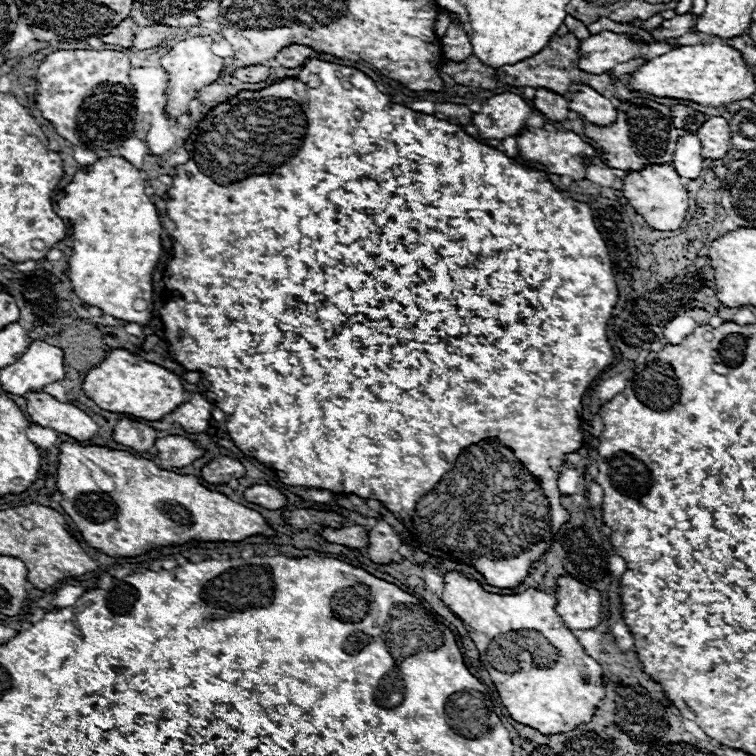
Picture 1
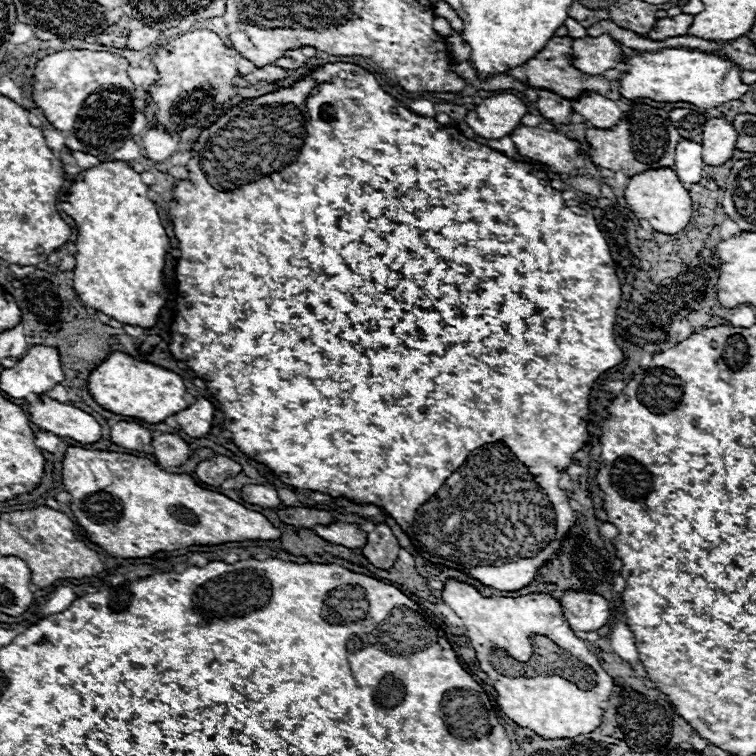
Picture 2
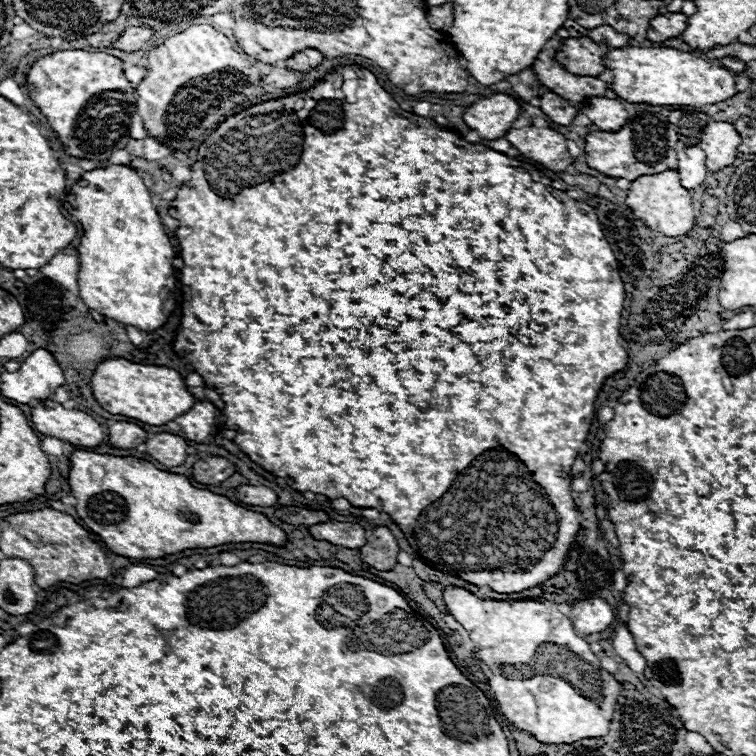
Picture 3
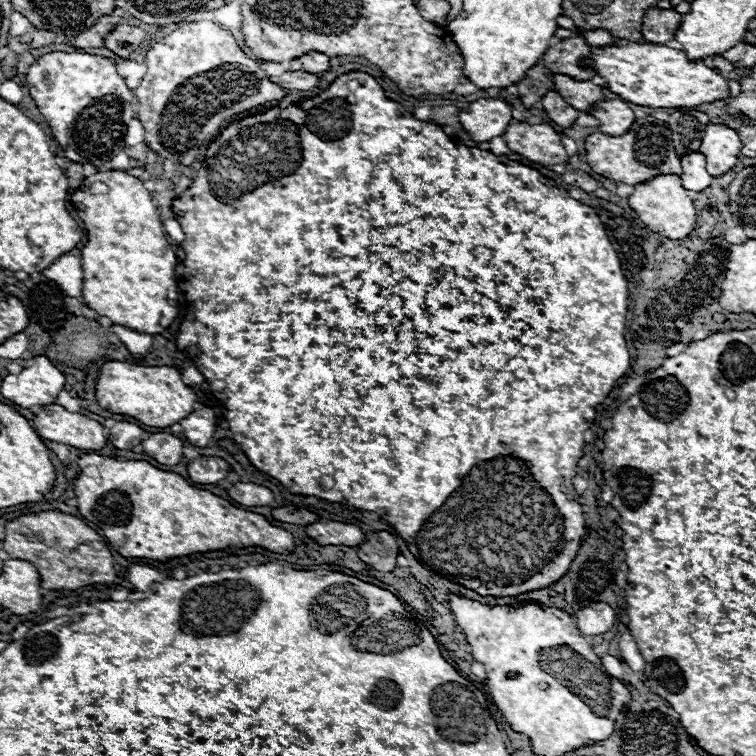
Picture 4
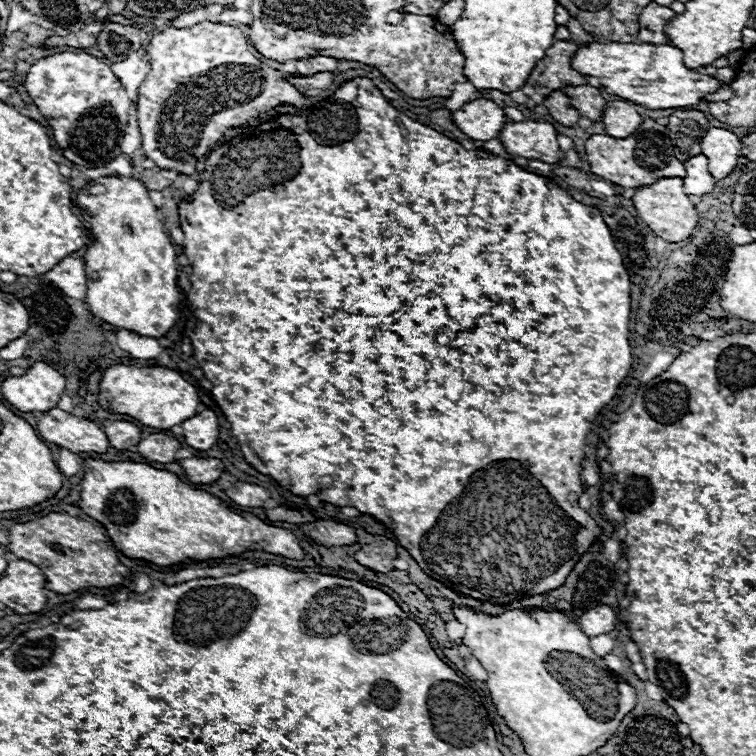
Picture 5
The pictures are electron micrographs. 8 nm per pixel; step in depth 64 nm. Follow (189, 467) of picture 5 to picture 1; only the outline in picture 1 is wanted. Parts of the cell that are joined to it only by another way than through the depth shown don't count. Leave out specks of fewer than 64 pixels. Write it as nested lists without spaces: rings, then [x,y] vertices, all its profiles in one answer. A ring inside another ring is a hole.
[[[218,456],[212,462],[202,466],[202,478],[210,484],[226,484],[230,480],[238,480],[246,474],[244,466],[228,456]]]

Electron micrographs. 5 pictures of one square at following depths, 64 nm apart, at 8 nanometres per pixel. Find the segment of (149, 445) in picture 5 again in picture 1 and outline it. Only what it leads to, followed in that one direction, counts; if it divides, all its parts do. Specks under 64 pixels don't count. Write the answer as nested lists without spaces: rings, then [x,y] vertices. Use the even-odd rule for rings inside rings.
[[[164,436],[156,440],[158,450],[158,466],[160,468],[182,468],[192,464],[196,458],[200,458],[204,452],[188,438],[184,436]]]

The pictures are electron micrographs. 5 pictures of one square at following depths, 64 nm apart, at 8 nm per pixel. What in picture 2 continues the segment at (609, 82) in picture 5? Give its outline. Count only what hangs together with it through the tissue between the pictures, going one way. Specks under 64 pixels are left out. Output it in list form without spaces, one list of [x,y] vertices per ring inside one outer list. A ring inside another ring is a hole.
[[[664,48],[656,52],[632,52],[626,60],[626,72],[620,78],[620,94],[628,100],[636,98],[650,98],[658,102],[688,102],[700,108],[714,108],[728,100],[740,98],[744,92],[748,92],[748,84],[740,80],[740,68],[724,60],[724,54],[704,54],[698,50],[684,50],[684,48]]]

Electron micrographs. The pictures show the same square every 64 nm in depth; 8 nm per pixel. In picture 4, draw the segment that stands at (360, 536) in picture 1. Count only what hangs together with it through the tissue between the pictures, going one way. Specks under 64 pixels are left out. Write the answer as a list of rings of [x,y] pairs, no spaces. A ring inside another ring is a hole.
[[[314,522],[306,526],[306,534],[322,546],[358,546],[364,534],[354,524],[342,522]]]

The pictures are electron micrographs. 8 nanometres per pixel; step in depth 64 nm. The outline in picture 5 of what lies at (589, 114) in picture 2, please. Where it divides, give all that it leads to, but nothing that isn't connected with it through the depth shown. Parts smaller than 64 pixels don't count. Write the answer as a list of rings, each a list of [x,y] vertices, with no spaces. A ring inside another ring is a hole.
[[[612,102],[604,112],[604,128],[608,136],[614,138],[628,138],[632,136],[638,126],[642,124],[642,116],[634,110],[632,102]]]

